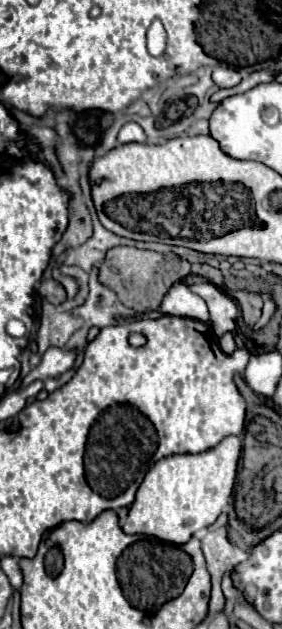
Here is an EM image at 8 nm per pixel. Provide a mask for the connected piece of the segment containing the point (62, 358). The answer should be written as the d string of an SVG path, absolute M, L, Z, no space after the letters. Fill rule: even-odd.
M49 348L37 368L33 368L25 378L23 378L23 388L31 384L33 380L47 380L63 374L75 364L77 350L65 350L65 348Z

